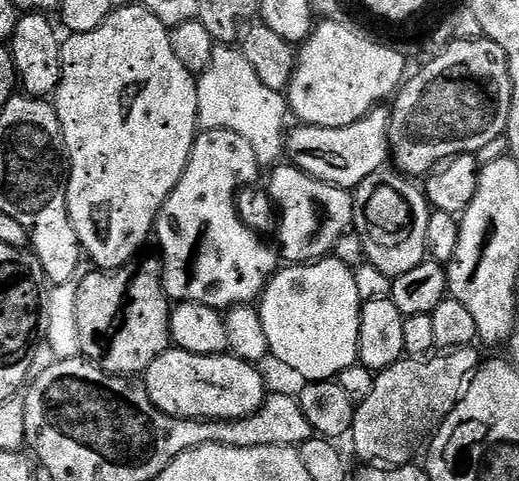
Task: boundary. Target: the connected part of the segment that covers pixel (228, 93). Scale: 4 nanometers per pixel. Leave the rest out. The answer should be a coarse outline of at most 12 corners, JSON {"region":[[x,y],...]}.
{"region":[[234,45],[197,80],[199,128],[228,129],[259,164],[286,151],[287,96]]}

